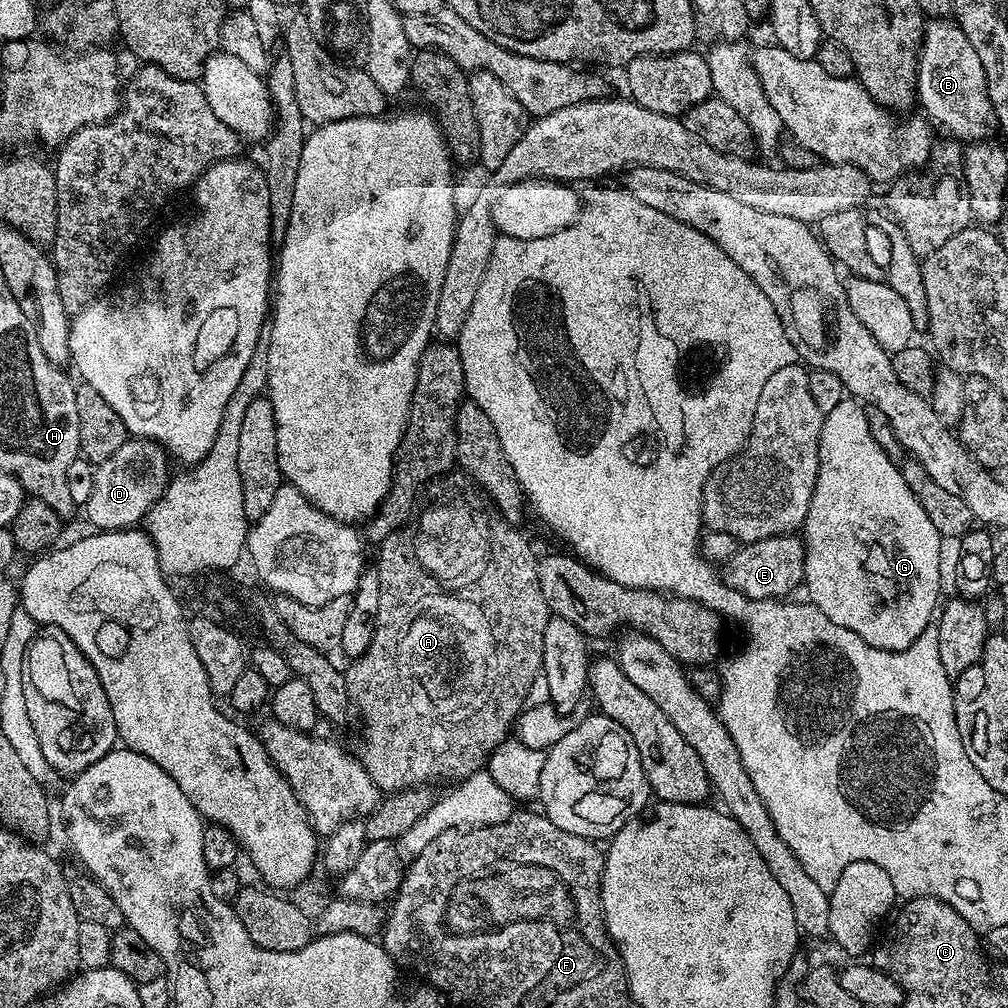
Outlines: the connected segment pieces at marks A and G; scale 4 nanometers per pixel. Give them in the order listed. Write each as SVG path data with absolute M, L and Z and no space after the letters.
M452 496L441 504L432 504L424 513L417 515L407 526L396 531L378 545L380 552L380 593L378 594L378 614L374 626L374 638L366 654L355 657L349 668L343 669L346 678L346 690L355 711L364 719L364 737L360 740L358 759L370 774L370 778L379 786L381 793L401 792L416 784L431 785L432 780L452 780L459 782L474 775L487 765L489 756L497 747L509 739L508 730L517 721L530 700L534 682L542 675L544 667L544 635L550 619L548 603L542 598L538 586L537 553L532 553L528 540L516 526L501 527L501 532L484 520L460 496Z
M846 398L824 413L818 446L818 478L810 506L806 510L804 541L804 582L807 599L830 622L854 630L871 648L887 652L906 650L922 633L929 631L941 603L940 544L942 537L934 530L926 510L910 494L897 461L886 458L882 446L874 442L866 422L865 405Z

